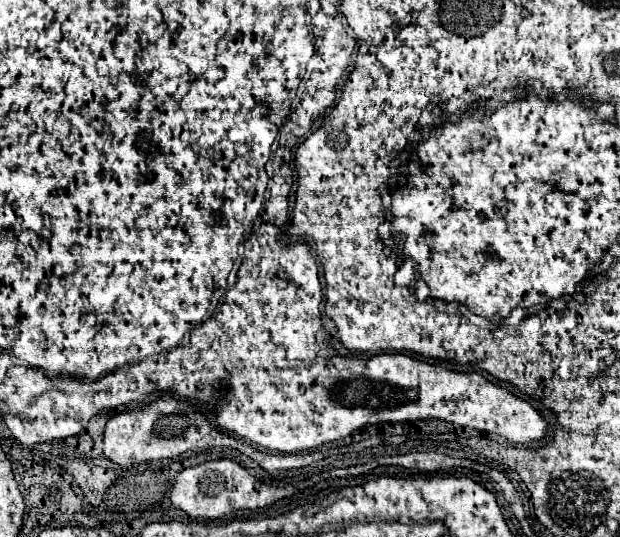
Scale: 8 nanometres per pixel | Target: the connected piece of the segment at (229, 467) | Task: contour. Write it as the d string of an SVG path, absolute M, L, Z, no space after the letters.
M228 458L220 460L208 460L204 464L184 468L172 486L170 502L186 512L188 516L202 516L202 518L222 518L224 514L232 510L244 510L244 508L262 508L266 504L272 504L284 496L292 496L292 490L284 488L272 488L268 484L256 482L242 466Z

